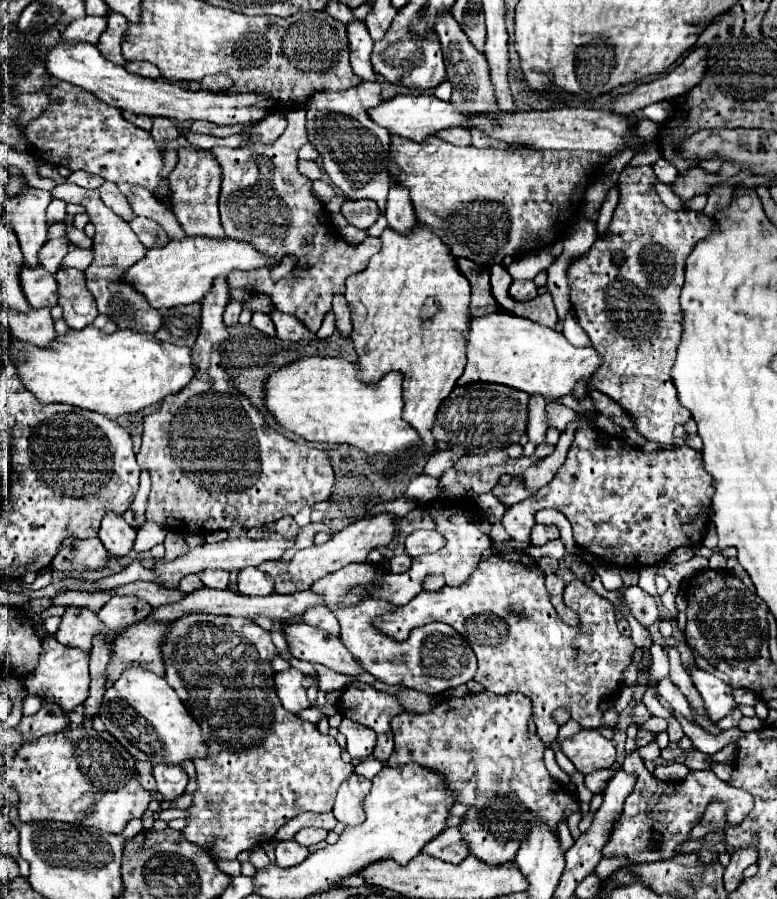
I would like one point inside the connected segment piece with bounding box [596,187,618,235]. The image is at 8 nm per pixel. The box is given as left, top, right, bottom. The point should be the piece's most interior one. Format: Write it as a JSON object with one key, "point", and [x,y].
{"point":[609,205]}

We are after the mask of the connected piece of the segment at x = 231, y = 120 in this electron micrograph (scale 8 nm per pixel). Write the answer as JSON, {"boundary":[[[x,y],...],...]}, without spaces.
{"boundary":[[[60,39],[54,47],[46,53],[46,71],[48,75],[56,77],[58,81],[68,81],[78,85],[108,105],[118,109],[126,109],[132,113],[144,113],[150,117],[170,117],[178,121],[190,119],[206,119],[216,125],[234,125],[234,123],[248,123],[260,121],[268,115],[268,109],[274,107],[264,95],[226,95],[226,93],[210,93],[210,91],[190,91],[182,89],[180,85],[158,81],[158,79],[142,79],[140,75],[128,73],[124,67],[110,63],[96,45],[82,43],[82,41],[64,41]]]}

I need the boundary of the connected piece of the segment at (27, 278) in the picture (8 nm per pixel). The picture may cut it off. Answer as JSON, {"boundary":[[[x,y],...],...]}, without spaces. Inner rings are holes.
{"boundary":[[[24,267],[20,271],[20,283],[34,309],[52,309],[58,305],[58,283],[44,267]]]}

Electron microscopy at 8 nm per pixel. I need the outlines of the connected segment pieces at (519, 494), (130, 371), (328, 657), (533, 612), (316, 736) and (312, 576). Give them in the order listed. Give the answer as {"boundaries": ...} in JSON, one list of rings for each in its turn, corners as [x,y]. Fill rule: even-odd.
{"boundaries":[[[[512,478],[510,484],[506,486],[497,484],[492,491],[506,507],[520,503],[524,497],[529,497],[529,493],[526,493],[524,481],[522,483],[522,480],[516,478]]],[[[92,325],[80,331],[70,329],[66,335],[60,335],[50,349],[18,343],[6,335],[2,341],[2,359],[14,359],[14,363],[18,363],[22,383],[40,403],[68,403],[110,415],[110,419],[162,403],[168,395],[182,391],[196,375],[188,347],[162,343],[150,333],[128,329],[118,329],[108,335]]],[[[306,623],[284,627],[284,633],[290,645],[290,653],[296,659],[320,663],[336,673],[352,677],[364,673],[364,667],[354,659],[354,655],[344,647],[344,643],[336,635],[330,635],[328,631]]],[[[502,551],[494,553],[486,561],[478,563],[478,569],[470,577],[470,583],[460,587],[444,587],[440,591],[422,591],[408,605],[398,607],[394,613],[384,615],[376,621],[380,631],[388,633],[394,639],[406,639],[414,627],[422,627],[432,621],[444,621],[452,625],[462,637],[470,641],[472,651],[478,659],[478,669],[474,681],[484,685],[492,693],[508,693],[510,689],[522,691],[524,695],[540,695],[540,715],[534,715],[540,739],[550,745],[558,737],[558,723],[554,723],[554,711],[566,709],[570,717],[586,729],[598,729],[596,723],[602,717],[600,703],[614,701],[620,695],[622,673],[632,663],[632,657],[638,653],[632,637],[626,637],[616,627],[616,615],[612,603],[598,593],[594,593],[582,579],[574,579],[574,611],[580,617],[578,627],[568,627],[560,621],[558,613],[552,609],[548,591],[544,587],[542,569],[526,555],[524,551]]],[[[196,613],[196,615],[186,615],[182,619],[176,619],[172,623],[166,625],[166,633],[162,639],[162,659],[164,659],[164,667],[166,667],[166,681],[172,685],[172,689],[178,693],[178,697],[182,699],[182,703],[186,705],[186,709],[190,711],[190,715],[194,717],[194,721],[200,725],[204,743],[208,747],[208,755],[202,759],[194,759],[196,765],[196,781],[198,781],[198,789],[194,791],[194,799],[192,805],[186,809],[186,827],[182,829],[182,835],[206,849],[206,853],[210,853],[210,857],[214,861],[234,861],[236,855],[242,849],[252,849],[264,841],[270,841],[278,829],[292,817],[296,817],[298,813],[304,811],[312,811],[312,813],[326,813],[332,811],[334,805],[334,797],[336,791],[340,787],[342,781],[346,781],[352,773],[354,773],[354,765],[344,763],[340,759],[340,745],[336,743],[336,739],[332,735],[320,735],[320,731],[316,729],[314,723],[308,723],[304,719],[300,719],[298,715],[286,711],[278,699],[276,687],[274,687],[274,669],[272,669],[272,659],[278,655],[278,649],[272,643],[272,635],[270,631],[262,629],[260,625],[256,625],[250,619],[242,619],[242,617],[216,617],[216,615],[204,615],[204,613]]],[[[382,513],[382,515],[374,515],[368,519],[360,519],[354,521],[352,525],[344,527],[340,533],[336,533],[328,543],[324,545],[312,545],[306,549],[300,549],[292,561],[266,561],[260,565],[260,571],[268,573],[274,583],[276,583],[276,593],[298,593],[298,591],[306,591],[310,589],[310,585],[314,581],[318,581],[320,577],[334,573],[338,569],[342,569],[348,563],[362,563],[366,561],[366,555],[370,553],[370,549],[374,547],[384,547],[392,541],[396,533],[394,527],[394,515],[390,513]]]]}

